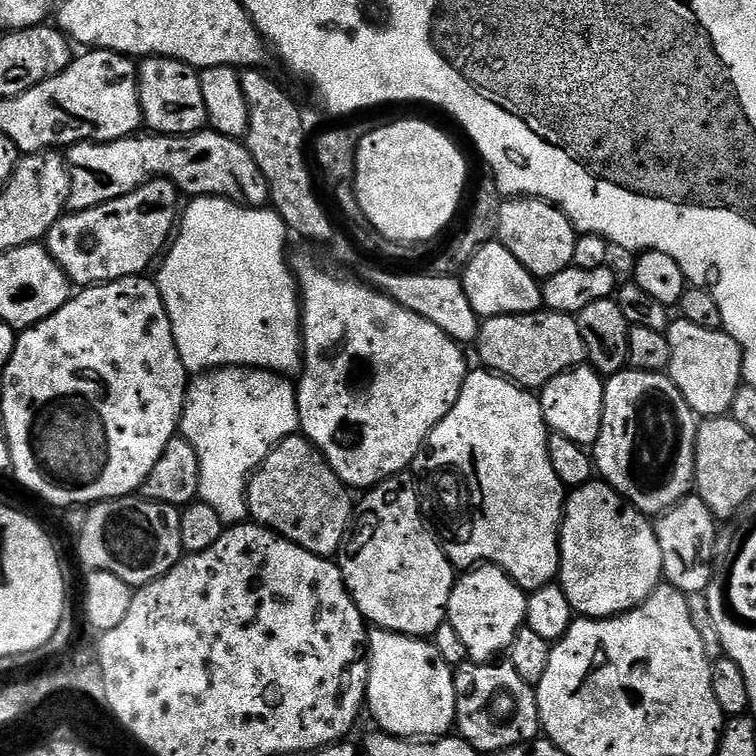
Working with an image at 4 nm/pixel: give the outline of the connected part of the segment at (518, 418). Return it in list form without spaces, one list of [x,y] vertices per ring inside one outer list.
[[[487,370],[469,371],[464,379],[462,394],[458,394],[458,402],[434,426],[434,430],[426,438],[422,450],[416,455],[416,461],[412,463],[411,471],[414,473],[414,487],[420,494],[420,511],[430,521],[430,527],[437,540],[440,541],[444,553],[448,555],[448,561],[457,570],[471,570],[479,568],[482,564],[493,564],[495,568],[502,569],[519,588],[531,594],[537,592],[542,586],[553,583],[560,575],[560,523],[564,521],[564,506],[566,503],[566,489],[564,483],[554,474],[554,466],[550,466],[550,454],[548,453],[548,437],[550,429],[544,420],[542,406],[539,399],[529,389],[521,388],[504,376]]]

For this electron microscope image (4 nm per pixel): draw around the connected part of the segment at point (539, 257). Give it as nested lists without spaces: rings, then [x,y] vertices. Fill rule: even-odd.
[[[508,198],[498,210],[498,241],[537,278],[547,278],[572,267],[577,235],[570,218],[566,218],[563,210],[554,207],[547,200]]]

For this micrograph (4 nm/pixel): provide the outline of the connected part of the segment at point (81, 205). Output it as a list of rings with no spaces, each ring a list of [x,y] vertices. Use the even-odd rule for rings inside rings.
[[[211,130],[193,132],[190,136],[144,135],[128,136],[125,140],[115,140],[109,144],[89,142],[71,145],[66,152],[70,174],[68,208],[73,212],[81,212],[90,210],[94,206],[102,206],[114,198],[122,198],[122,194],[130,194],[135,188],[153,178],[170,181],[188,198],[219,196],[222,200],[242,204],[245,208],[262,208],[269,203],[266,178],[262,178],[262,170],[258,170],[258,162],[254,162],[247,147],[239,139],[223,136],[221,132]]]

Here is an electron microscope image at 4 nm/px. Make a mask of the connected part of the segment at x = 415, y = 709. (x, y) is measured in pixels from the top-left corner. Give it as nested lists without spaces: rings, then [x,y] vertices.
[[[420,638],[416,644],[416,669],[412,672],[412,680],[400,680],[395,684],[392,680],[384,680],[379,684],[376,678],[368,681],[368,694],[366,708],[376,719],[375,727],[390,736],[402,736],[405,738],[439,738],[453,731],[456,723],[456,685],[457,677],[452,677],[453,665],[448,664],[442,654],[436,649],[436,645],[427,639]]]

